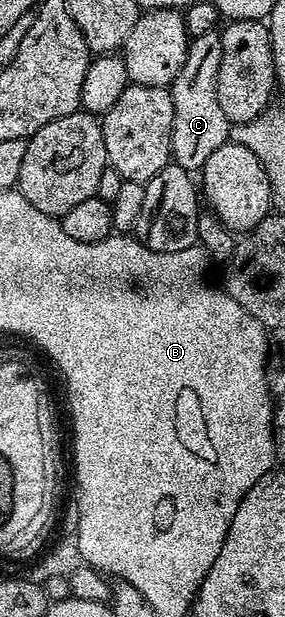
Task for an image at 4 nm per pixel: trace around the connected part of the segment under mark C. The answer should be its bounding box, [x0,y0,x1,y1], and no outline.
[169,32,232,172]

